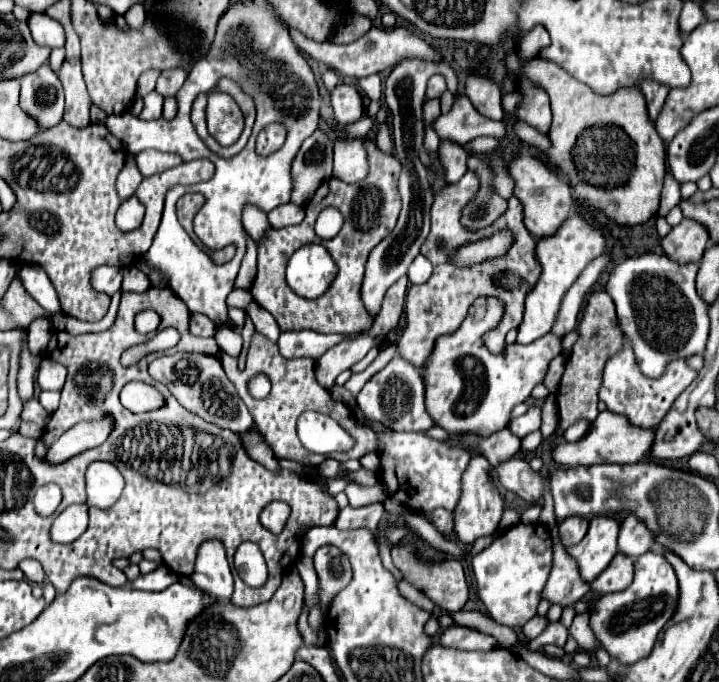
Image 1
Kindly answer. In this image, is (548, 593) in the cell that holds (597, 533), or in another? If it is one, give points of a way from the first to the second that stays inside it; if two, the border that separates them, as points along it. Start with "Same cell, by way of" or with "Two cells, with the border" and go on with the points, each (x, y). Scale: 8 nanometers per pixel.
Two cells, with the border (565, 547), (565, 553), (568, 553), (569, 557), (572, 557), (573, 561), (576, 561), (577, 571), (580, 573), (581, 581), (587, 582), (590, 585)

